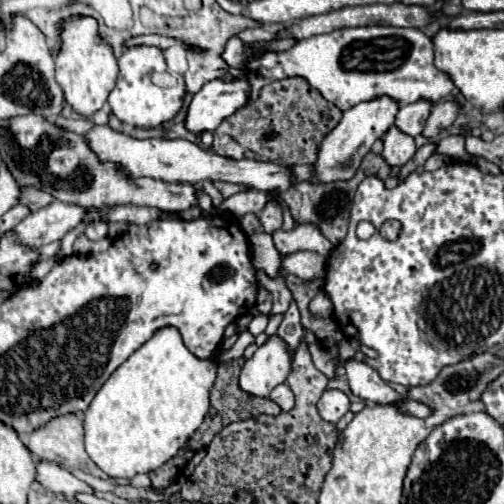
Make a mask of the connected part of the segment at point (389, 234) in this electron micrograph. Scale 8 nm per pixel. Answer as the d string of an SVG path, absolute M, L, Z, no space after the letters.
M389 220L385 221L383 225L381 226L379 232L382 235L382 237L388 239L388 240L396 240L398 238L398 235L401 231L401 223L397 220Z

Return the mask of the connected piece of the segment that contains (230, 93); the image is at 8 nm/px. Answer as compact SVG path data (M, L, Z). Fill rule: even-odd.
M222 77L208 81L192 99L186 129L192 133L214 131L226 117L244 107L250 99L250 85L244 77Z

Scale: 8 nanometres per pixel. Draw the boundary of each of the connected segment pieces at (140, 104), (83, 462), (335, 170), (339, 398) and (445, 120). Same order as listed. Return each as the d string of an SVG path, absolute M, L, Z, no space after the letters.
M130 47L124 51L124 55L118 59L118 79L116 79L116 87L112 89L110 97L108 97L108 105L112 109L112 113L126 125L130 127L142 127L142 129L152 129L152 127L160 127L162 123L172 121L182 105L184 105L184 95L186 95L186 85L184 79L178 77L178 83L174 87L162 89L156 87L152 83L152 73L160 73L160 71L168 71L168 65L164 61L164 55L160 49L156 47Z
M62 415L38 427L30 435L28 451L44 461L54 461L70 469L88 471L92 467L84 451L84 429L78 415Z
M378 97L374 101L360 103L348 111L344 111L340 123L320 141L318 145L318 157L312 163L314 173L310 177L312 183L334 183L334 181L350 181L358 171L360 165L370 151L372 143L380 139L394 123L394 117L398 113L398 103L390 97Z
M326 389L318 401L318 413L328 423L338 423L338 419L350 409L348 397L338 389Z
M454 101L436 103L436 105L432 107L432 113L430 113L426 125L424 125L422 135L424 135L428 141L436 139L438 133L444 131L444 127L450 127L450 125L454 123L456 115L458 115L458 105L456 105Z

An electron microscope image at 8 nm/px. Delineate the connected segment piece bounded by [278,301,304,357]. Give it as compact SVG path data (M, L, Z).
M290 303L290 309L284 313L284 321L278 329L278 337L284 339L284 343L288 345L288 353L294 357L296 353L296 345L300 345L304 335L304 329L300 325L300 311L296 307L296 303Z

